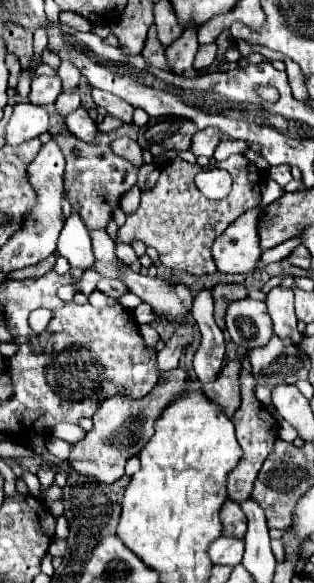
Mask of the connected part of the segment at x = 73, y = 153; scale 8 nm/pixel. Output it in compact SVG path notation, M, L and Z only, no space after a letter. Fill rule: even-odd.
M62 131L56 135L58 145L66 157L66 173L64 173L64 187L68 193L70 203L80 205L80 215L86 223L86 227L102 227L106 229L108 219L112 217L112 211L116 207L116 201L122 197L124 191L128 191L138 181L140 169L130 163L128 159L116 155L108 145L88 145L68 131Z

